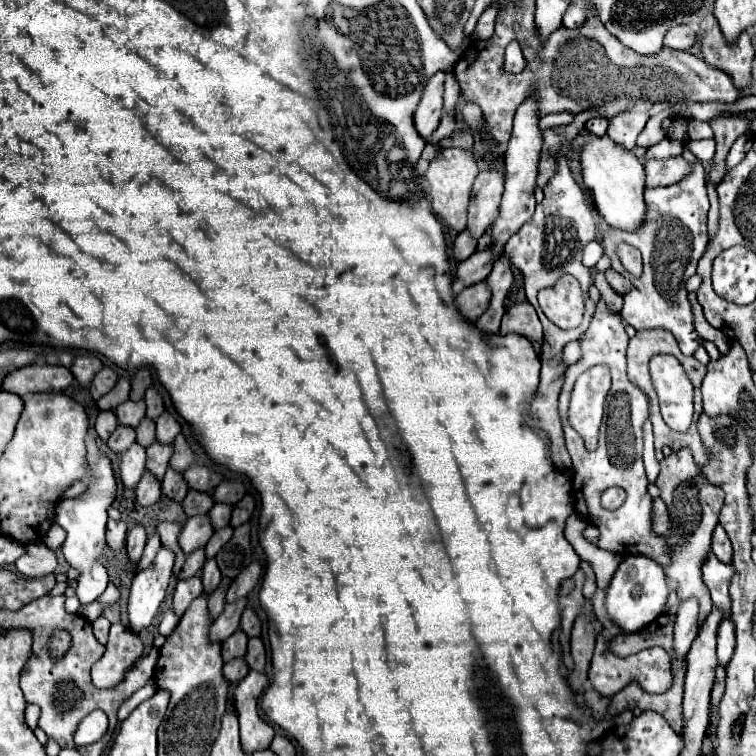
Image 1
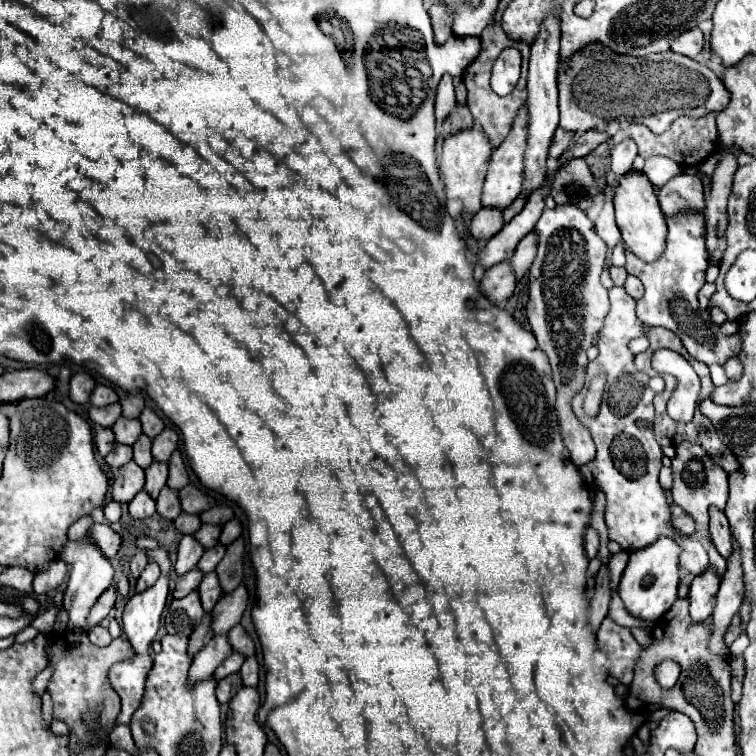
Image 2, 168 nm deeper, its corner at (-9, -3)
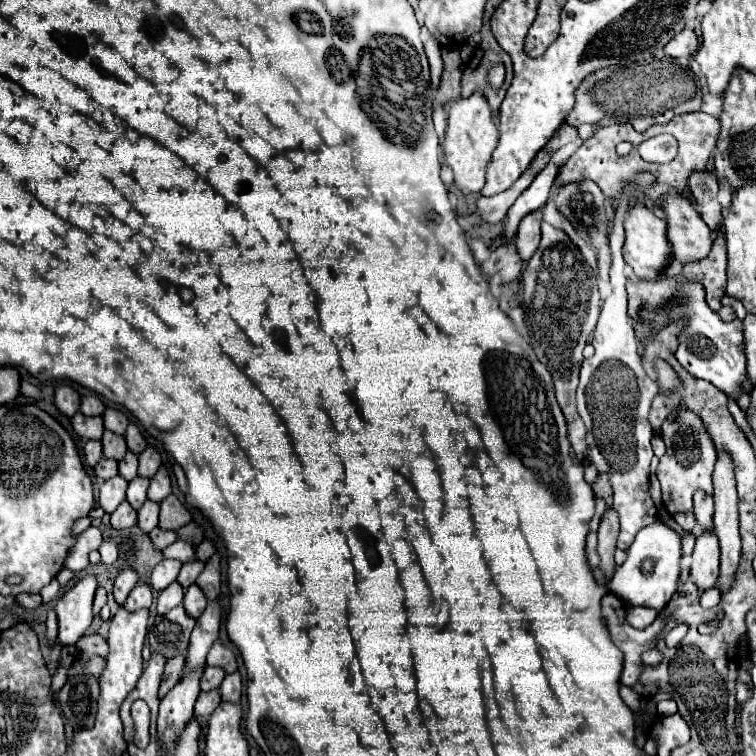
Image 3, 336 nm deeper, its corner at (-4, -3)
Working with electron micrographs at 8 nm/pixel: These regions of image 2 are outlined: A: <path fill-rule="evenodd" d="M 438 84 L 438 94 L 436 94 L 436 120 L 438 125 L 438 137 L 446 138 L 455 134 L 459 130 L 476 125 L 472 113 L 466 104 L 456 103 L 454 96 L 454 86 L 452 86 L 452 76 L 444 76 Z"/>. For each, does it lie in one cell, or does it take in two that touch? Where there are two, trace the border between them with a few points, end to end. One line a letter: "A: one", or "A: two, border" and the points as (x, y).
A: two, border (457, 103), (448, 115), (438, 126)

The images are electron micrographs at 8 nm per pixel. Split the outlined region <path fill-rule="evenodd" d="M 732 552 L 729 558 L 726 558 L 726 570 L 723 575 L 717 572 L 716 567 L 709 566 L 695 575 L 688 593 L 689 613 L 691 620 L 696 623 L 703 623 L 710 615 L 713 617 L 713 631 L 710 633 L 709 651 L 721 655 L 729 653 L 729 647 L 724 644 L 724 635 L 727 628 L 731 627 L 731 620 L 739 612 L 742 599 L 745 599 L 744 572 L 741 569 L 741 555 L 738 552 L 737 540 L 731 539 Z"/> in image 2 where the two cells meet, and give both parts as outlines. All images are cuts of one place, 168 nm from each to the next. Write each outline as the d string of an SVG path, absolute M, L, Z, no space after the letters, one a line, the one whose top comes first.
M735 537L731 539L732 552L729 558L726 558L726 570L721 575L721 583L718 592L716 593L716 604L712 614L713 617L713 631L710 633L709 651L721 655L729 653L729 647L724 644L724 635L727 633L727 628L731 627L731 620L737 612L739 612L742 599L745 599L745 583L744 572L741 569L741 555L738 552L737 540Z
M713 566L706 567L700 575L694 576L688 593L691 620L703 623L713 614L720 583L721 574Z

